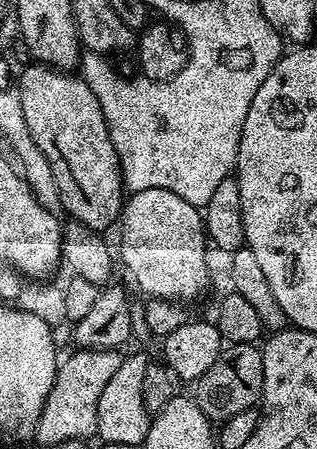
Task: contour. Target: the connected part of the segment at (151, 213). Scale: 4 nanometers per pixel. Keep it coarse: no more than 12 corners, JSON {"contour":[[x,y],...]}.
{"contour":[[139,190],[121,252],[146,297],[186,302],[209,284],[202,209]]}

